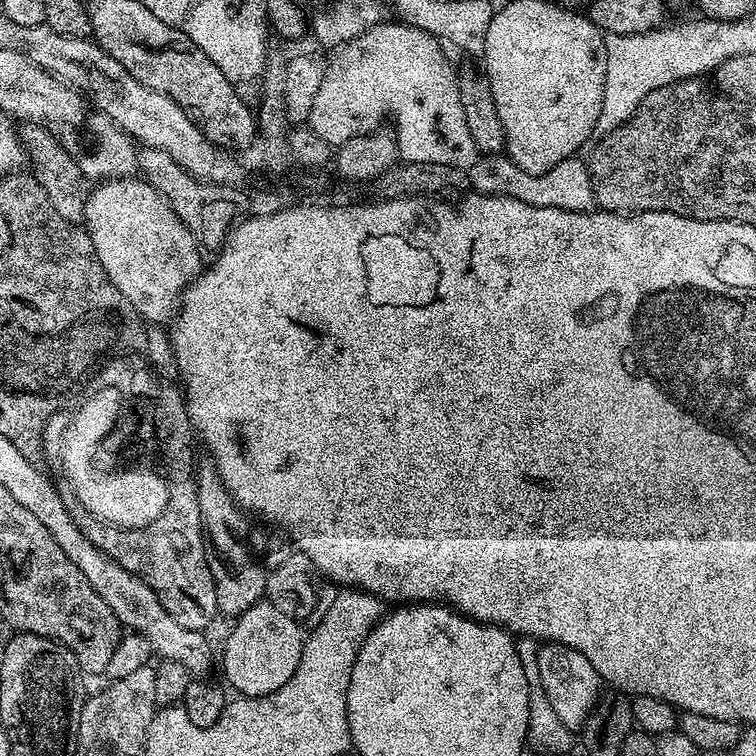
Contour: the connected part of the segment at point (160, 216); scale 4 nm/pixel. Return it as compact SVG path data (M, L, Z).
M143 178L105 179L97 183L96 189L87 193L84 201L84 219L89 237L92 239L97 258L102 266L107 266L112 274L114 285L129 300L130 305L145 321L153 320L164 324L180 311L189 284L200 275L202 249L190 230L180 220L164 196Z

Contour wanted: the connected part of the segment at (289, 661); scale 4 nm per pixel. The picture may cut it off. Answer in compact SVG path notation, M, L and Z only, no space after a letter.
M261 599L260 603L250 606L239 616L235 617L232 633L224 644L224 676L237 688L239 695L244 698L268 696L274 690L286 686L298 670L300 659L304 653L305 629L300 629L301 621L291 612L285 612L279 604L271 599Z

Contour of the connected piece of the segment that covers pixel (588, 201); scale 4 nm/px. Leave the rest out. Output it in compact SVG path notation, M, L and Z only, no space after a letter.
M496 153L492 156L481 155L474 166L467 169L466 176L470 180L471 188L479 195L508 196L515 200L524 201L528 205L539 208L568 209L571 212L588 212L595 207L595 196L591 169L589 165L579 161L579 157L563 160L542 176L531 175L528 171L517 169L507 155Z

